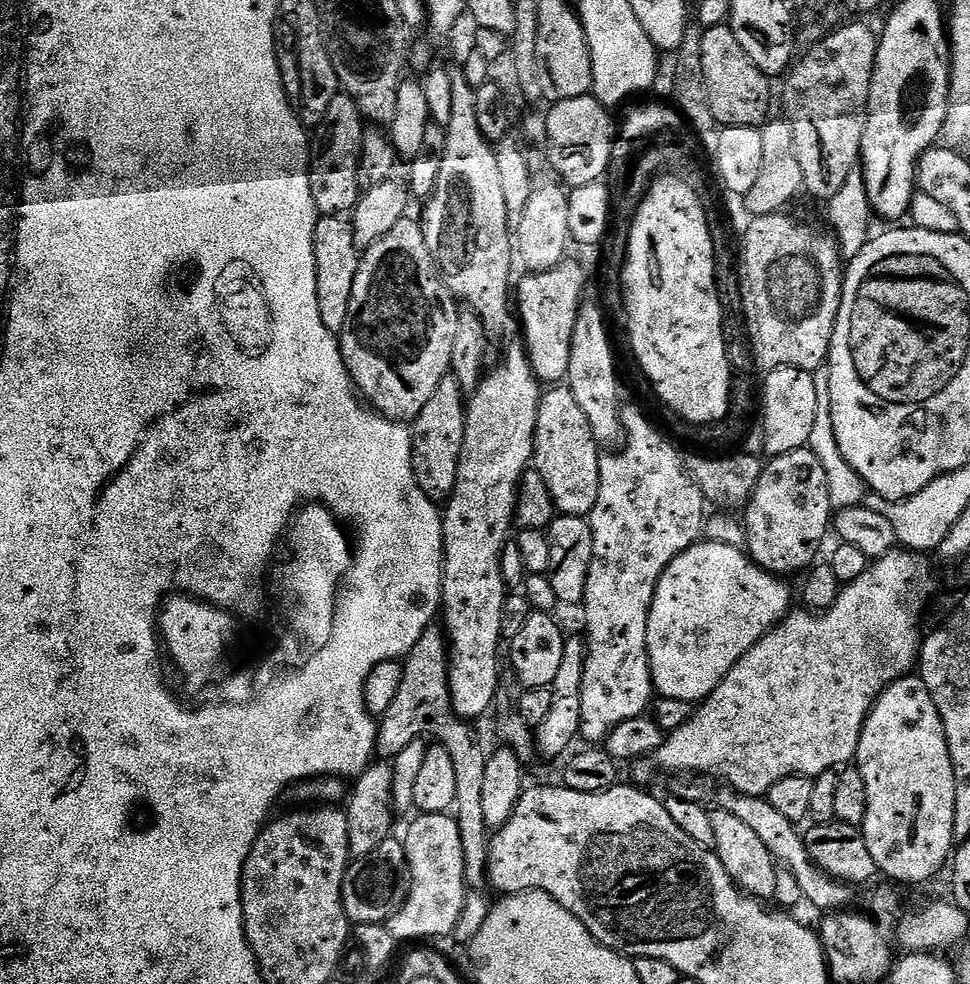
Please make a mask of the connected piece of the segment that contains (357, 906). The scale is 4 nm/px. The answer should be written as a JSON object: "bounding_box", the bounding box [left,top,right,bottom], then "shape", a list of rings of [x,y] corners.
{"bounding_box":[344,838,408,924],"shape":[[[389,838],[368,856],[353,859],[344,875],[344,909],[349,921],[358,924],[384,924],[404,904],[408,896],[404,845]]]}

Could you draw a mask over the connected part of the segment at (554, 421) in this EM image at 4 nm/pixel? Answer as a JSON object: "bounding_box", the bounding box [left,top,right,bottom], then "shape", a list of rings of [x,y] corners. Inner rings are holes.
{"bounding_box":[534,386,601,517],"shape":[[[568,386],[549,387],[542,396],[534,464],[548,483],[557,513],[582,517],[591,513],[598,502],[601,463],[601,445],[597,443],[591,424],[571,389]]]}

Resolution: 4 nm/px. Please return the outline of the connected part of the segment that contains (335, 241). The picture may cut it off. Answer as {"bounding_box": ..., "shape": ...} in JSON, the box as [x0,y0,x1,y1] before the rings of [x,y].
{"bounding_box":[316,214,362,330],"shape":[[[324,214],[316,221],[316,289],[322,310],[322,322],[333,330],[347,325],[350,294],[354,278],[360,269],[362,250],[356,244],[356,234],[351,219],[343,220],[340,214]]]}

